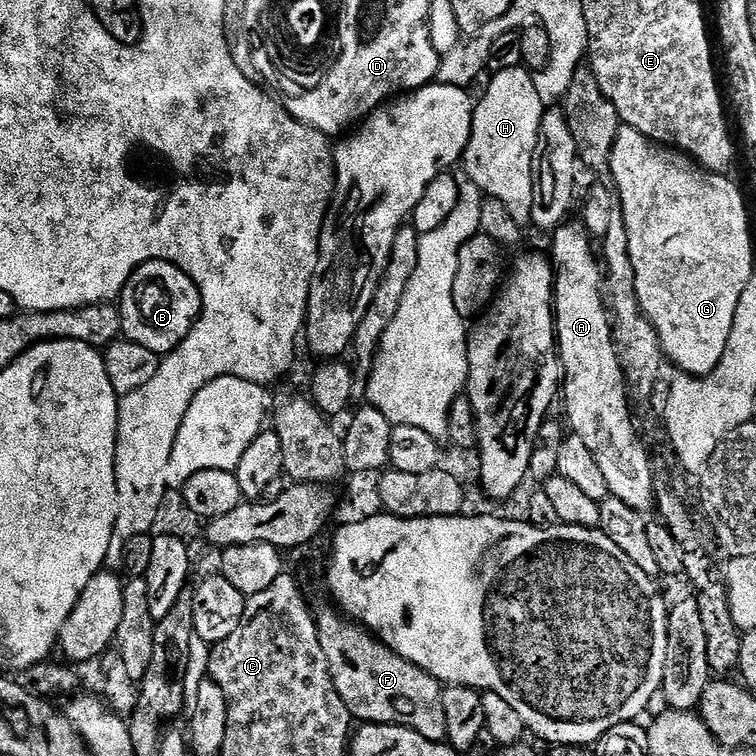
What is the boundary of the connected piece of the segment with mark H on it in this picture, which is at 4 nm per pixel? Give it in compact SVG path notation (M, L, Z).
M519 66L495 73L481 100L475 101L472 109L472 129L470 142L462 157L463 175L469 176L485 197L492 197L504 203L510 218L524 226L532 219L532 159L534 146L538 142L538 126L544 117L545 105L538 98L536 80L529 69Z

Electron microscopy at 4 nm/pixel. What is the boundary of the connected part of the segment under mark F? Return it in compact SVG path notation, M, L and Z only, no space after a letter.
M332 608L315 609L318 642L322 642L338 698L346 702L353 721L396 724L422 734L422 738L430 738L430 742L447 741L446 710L442 704L444 688L440 681L414 666L414 662L406 662L406 658L394 654L394 650L387 648L379 636L369 632L363 624Z

